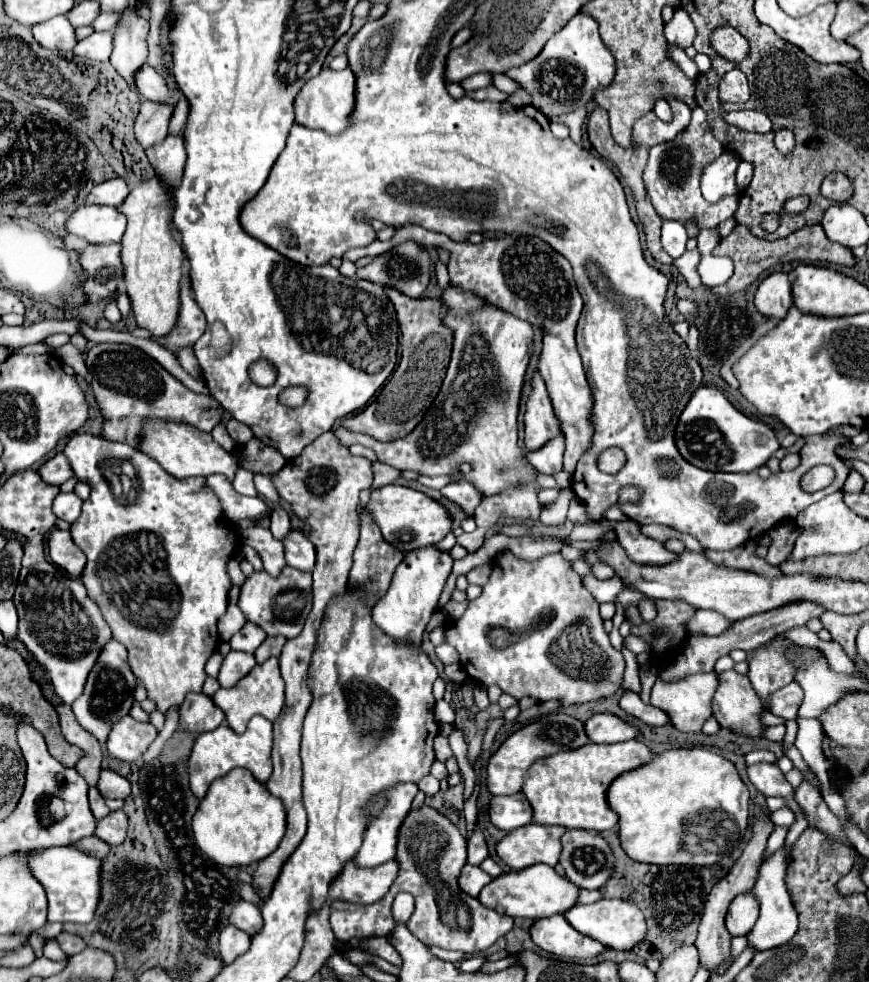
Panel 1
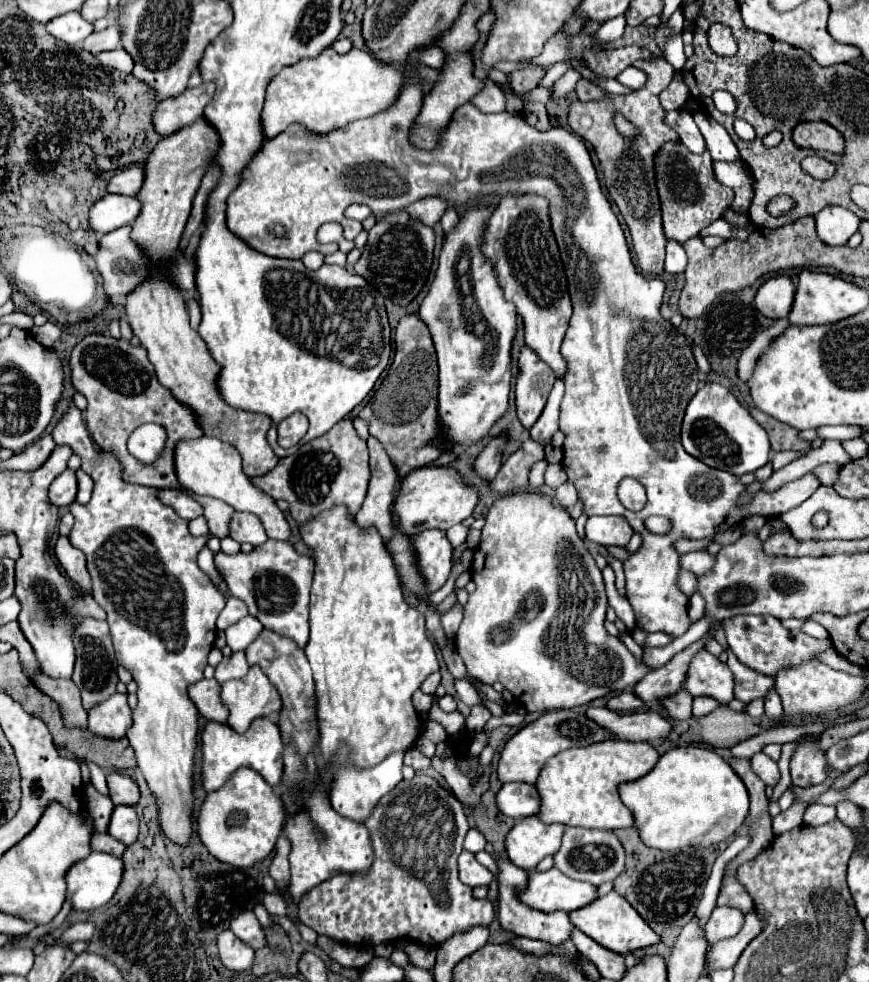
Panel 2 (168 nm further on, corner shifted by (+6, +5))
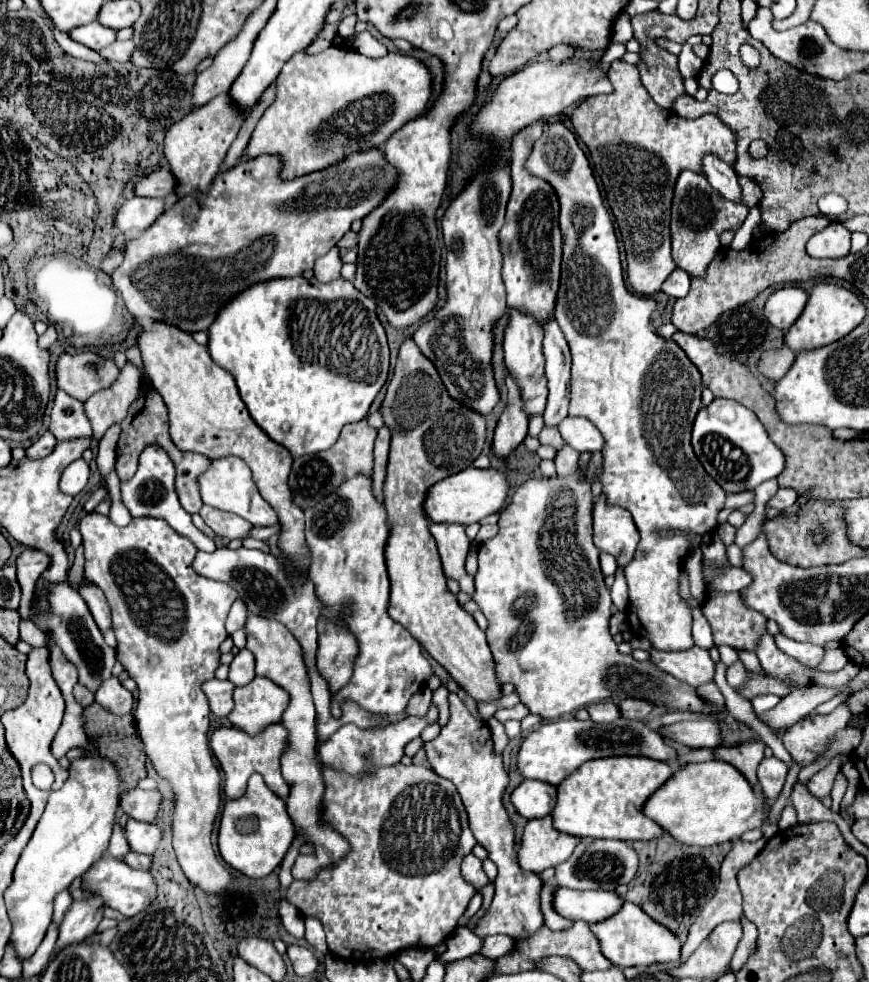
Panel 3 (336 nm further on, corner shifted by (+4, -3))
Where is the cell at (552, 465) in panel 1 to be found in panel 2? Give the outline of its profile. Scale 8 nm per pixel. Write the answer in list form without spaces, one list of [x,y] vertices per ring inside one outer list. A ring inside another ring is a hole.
[[[556,379],[554,387],[550,391],[546,409],[544,409],[544,413],[540,415],[540,419],[536,421],[536,425],[530,431],[530,439],[540,443],[542,447],[546,447],[552,441],[554,433],[558,431],[558,415],[560,415],[562,395],[564,395],[564,383],[560,379]]]

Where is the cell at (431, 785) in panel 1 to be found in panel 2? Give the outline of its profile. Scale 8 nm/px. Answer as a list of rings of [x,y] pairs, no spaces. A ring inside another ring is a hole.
[[[417,748],[405,753],[403,764],[412,767],[415,771],[426,769],[431,765],[430,759],[425,757]]]

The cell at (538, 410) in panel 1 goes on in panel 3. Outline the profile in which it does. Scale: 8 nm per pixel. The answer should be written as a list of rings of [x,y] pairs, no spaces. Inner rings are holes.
[[[510,309],[510,321],[504,329],[504,363],[508,367],[508,373],[518,381],[522,399],[524,399],[524,411],[530,413],[542,413],[546,407],[548,387],[546,387],[546,375],[544,375],[544,357],[542,357],[542,325],[534,319],[534,315],[526,315],[524,311]]]

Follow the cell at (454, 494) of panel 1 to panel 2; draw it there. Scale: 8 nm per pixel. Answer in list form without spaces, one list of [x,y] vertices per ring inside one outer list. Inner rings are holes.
[[[504,437],[492,439],[490,445],[476,457],[476,461],[474,461],[472,467],[474,467],[476,475],[482,481],[490,483],[496,477],[496,473],[498,473],[498,469],[502,465],[502,447],[504,447],[504,443],[506,443]]]

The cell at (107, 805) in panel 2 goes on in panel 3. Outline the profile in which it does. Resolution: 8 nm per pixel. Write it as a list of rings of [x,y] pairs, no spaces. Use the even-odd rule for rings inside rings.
[[[120,825],[114,827],[114,833],[112,833],[112,839],[110,839],[110,847],[108,847],[108,853],[116,859],[122,859],[122,855],[128,855],[130,853],[130,845],[126,841],[126,835],[122,833]]]

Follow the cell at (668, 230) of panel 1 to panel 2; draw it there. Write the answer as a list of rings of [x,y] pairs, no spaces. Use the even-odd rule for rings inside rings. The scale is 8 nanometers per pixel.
[[[668,239],[664,271],[672,273],[672,275],[678,275],[678,273],[684,273],[684,269],[686,269],[686,253],[684,253],[682,245],[676,243],[674,239]]]

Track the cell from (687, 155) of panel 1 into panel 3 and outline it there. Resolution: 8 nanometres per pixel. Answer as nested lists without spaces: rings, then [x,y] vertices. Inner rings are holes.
[[[682,171],[674,189],[674,201],[672,201],[672,259],[678,269],[688,271],[692,277],[702,277],[706,273],[706,267],[712,263],[712,259],[718,253],[720,245],[720,233],[722,231],[738,231],[748,215],[748,209],[742,205],[734,205],[718,191],[710,187],[704,175]]]

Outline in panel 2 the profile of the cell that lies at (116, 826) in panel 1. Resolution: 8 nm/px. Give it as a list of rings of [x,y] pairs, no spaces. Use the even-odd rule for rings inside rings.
[[[116,805],[108,823],[108,835],[130,845],[138,837],[138,817],[130,805]]]

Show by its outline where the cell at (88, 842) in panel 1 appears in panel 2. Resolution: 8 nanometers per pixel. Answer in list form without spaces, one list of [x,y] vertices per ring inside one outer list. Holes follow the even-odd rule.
[[[98,831],[92,833],[92,851],[102,851],[102,853],[110,853],[110,855],[120,857],[124,847],[126,847],[124,843],[112,839],[108,833],[98,833]]]

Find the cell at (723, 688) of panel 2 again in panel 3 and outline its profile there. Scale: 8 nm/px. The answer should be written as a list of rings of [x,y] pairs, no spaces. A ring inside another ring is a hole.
[[[636,635],[630,639],[630,645],[632,649],[648,651],[650,661],[656,667],[660,667],[662,671],[674,675],[676,679],[692,687],[700,687],[714,679],[714,661],[710,659],[708,651],[702,647],[694,645],[686,651],[658,651],[656,647],[652,647],[648,639],[642,639]]]

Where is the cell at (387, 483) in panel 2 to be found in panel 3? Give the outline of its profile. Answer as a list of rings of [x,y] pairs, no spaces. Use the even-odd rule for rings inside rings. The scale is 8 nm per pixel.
[[[384,425],[378,429],[378,439],[374,447],[374,495],[382,501],[382,485],[386,477],[386,463],[388,463],[388,451],[390,451],[390,429]]]

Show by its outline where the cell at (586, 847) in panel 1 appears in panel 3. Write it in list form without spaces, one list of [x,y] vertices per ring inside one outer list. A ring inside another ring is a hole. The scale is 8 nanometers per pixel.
[[[582,839],[570,859],[556,867],[556,883],[568,889],[608,889],[614,891],[618,883],[630,883],[638,869],[638,855],[630,841],[608,839]]]

